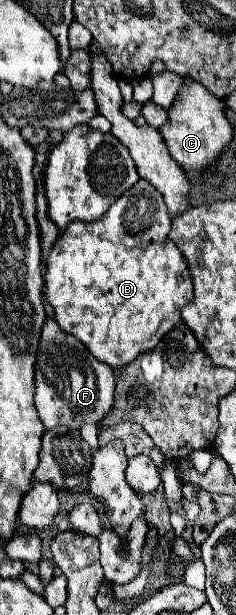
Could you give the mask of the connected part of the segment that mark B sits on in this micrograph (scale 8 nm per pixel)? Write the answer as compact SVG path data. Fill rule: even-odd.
M140 179L132 189L128 189L122 197L118 197L114 201L114 205L106 211L106 215L98 221L92 221L92 223L84 223L84 221L72 221L66 231L62 233L62 237L56 239L56 243L52 245L52 251L50 255L46 257L46 275L44 275L44 295L46 295L46 301L52 305L54 309L54 319L58 321L58 325L62 327L62 331L66 333L72 333L78 341L82 341L86 345L86 349L96 357L100 359L102 363L108 363L112 369L120 369L120 367L126 367L126 363L134 361L138 355L154 349L162 335L166 335L174 325L180 323L180 309L184 305L188 305L192 301L192 277L190 277L190 271L186 267L186 259L180 255L178 247L168 239L168 233L170 233L170 215L166 211L166 205L164 205L164 199L162 199L162 193L158 189L154 189L148 181Z

